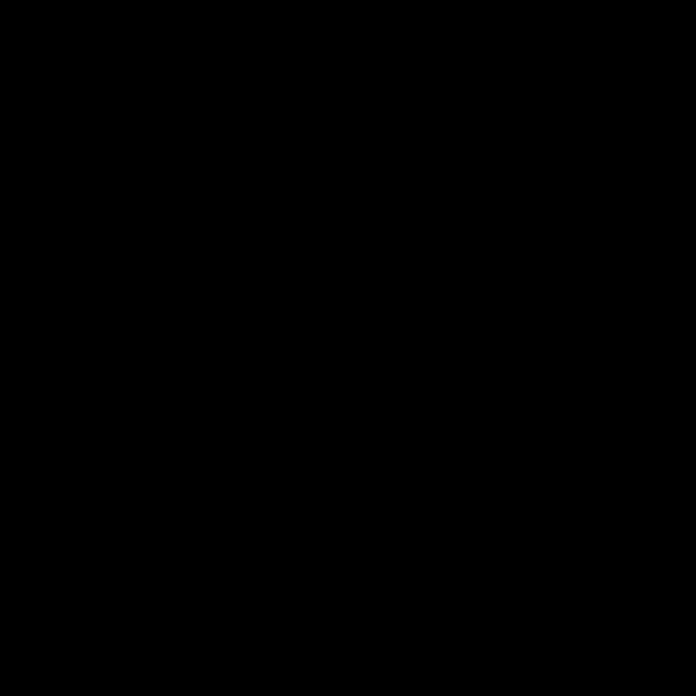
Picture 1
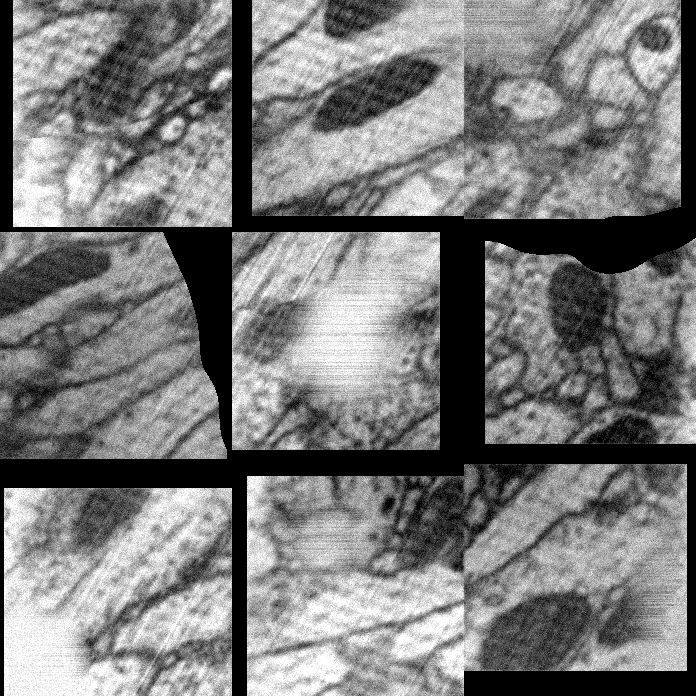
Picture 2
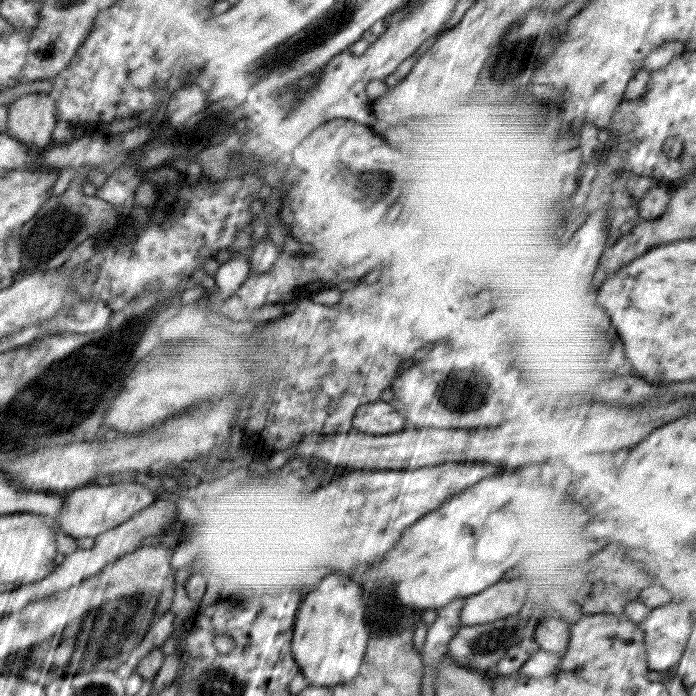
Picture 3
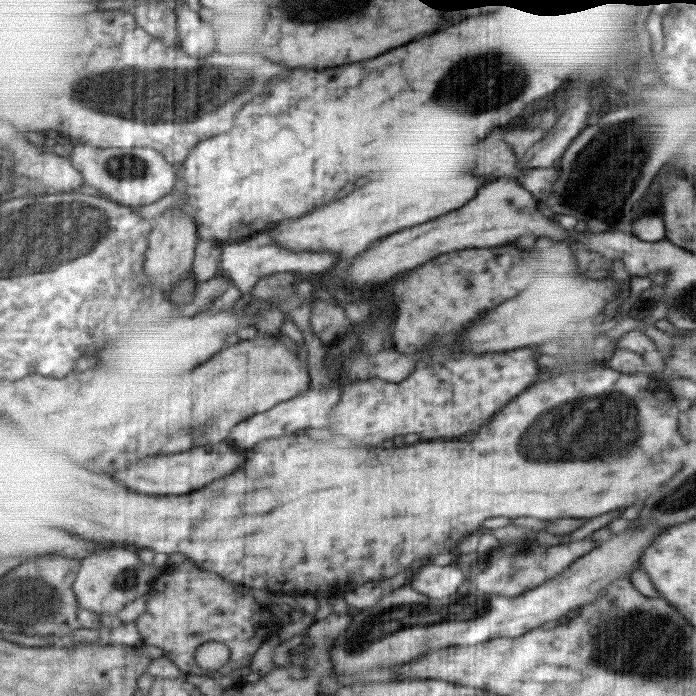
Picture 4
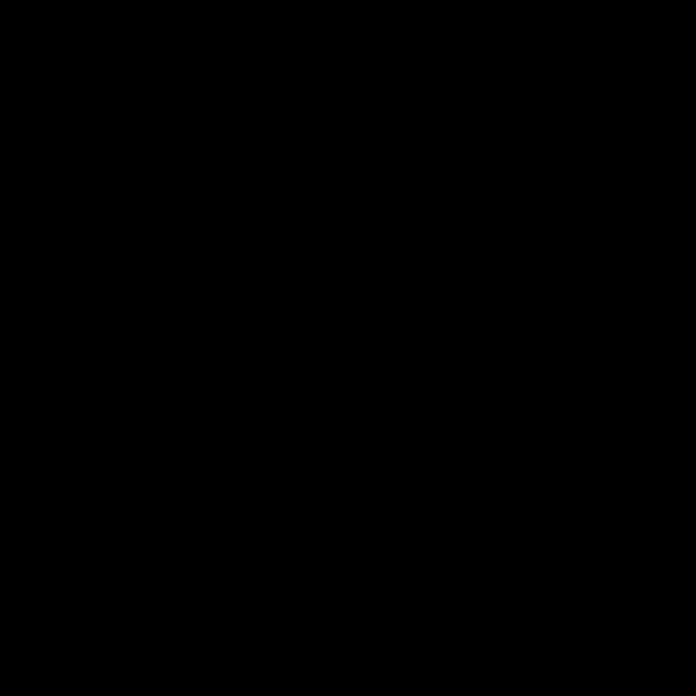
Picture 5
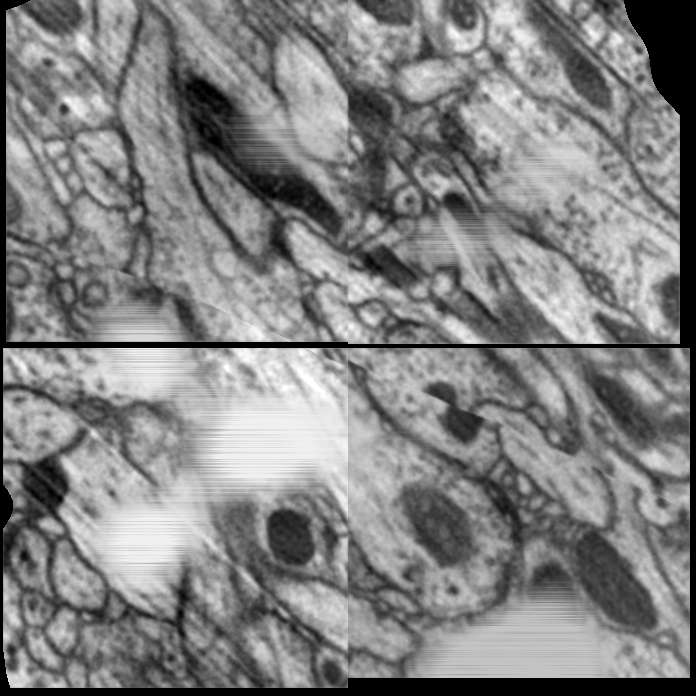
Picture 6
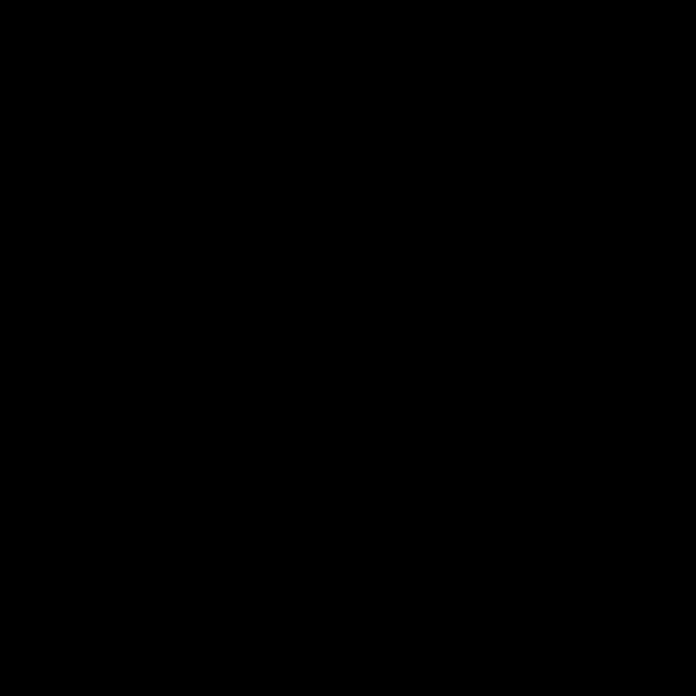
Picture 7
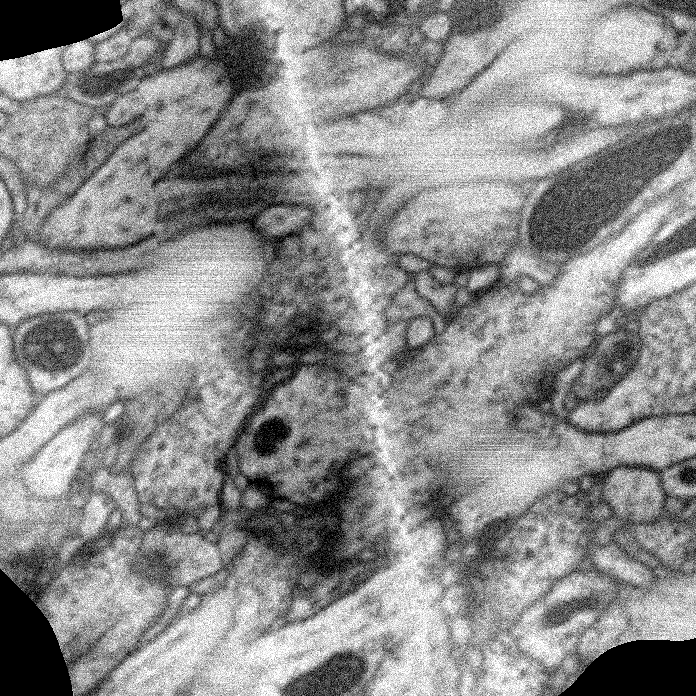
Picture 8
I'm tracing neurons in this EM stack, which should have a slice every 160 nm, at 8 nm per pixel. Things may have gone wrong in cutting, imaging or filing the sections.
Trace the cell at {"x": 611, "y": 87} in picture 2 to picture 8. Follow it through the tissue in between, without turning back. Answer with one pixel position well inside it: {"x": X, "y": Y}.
{"x": 633, "y": 494}

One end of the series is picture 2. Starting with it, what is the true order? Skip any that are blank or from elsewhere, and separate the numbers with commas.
2, 8, 3, 6, 4

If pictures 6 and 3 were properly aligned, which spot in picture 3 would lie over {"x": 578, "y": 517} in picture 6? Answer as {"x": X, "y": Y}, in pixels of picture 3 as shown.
{"x": 466, "y": 75}

